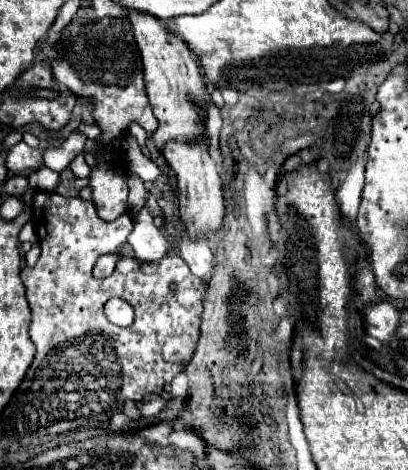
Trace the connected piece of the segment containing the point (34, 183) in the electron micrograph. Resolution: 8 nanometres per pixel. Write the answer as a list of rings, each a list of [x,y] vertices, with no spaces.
[[[39,168],[39,170],[27,172],[25,178],[33,190],[43,190],[43,192],[51,192],[59,182],[59,174],[49,168]]]

